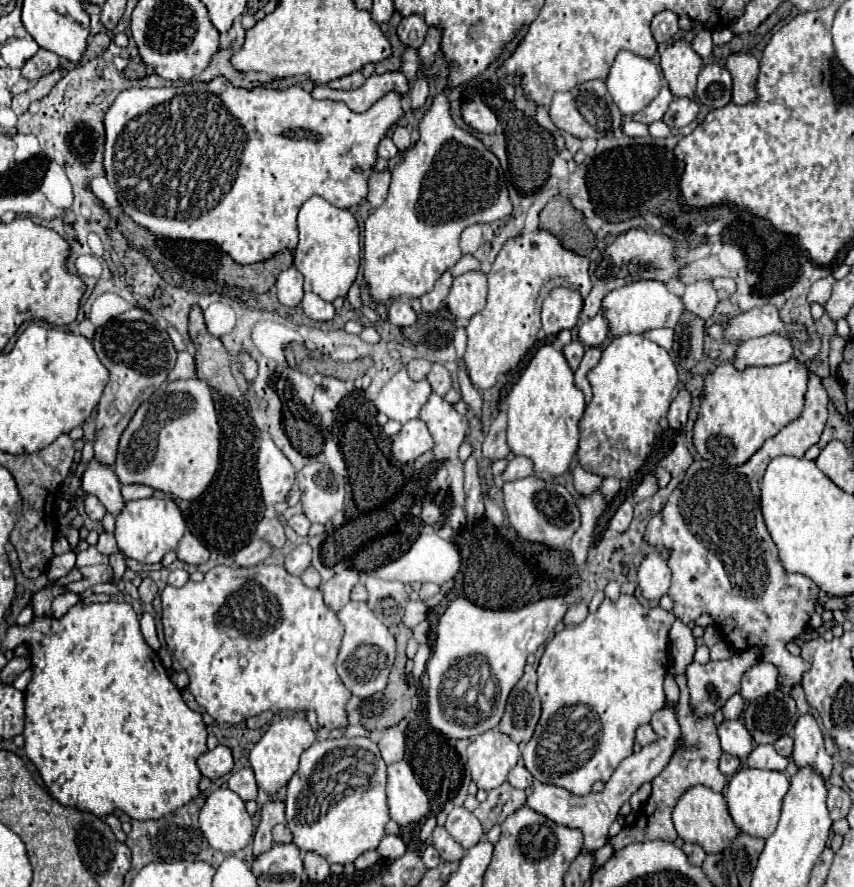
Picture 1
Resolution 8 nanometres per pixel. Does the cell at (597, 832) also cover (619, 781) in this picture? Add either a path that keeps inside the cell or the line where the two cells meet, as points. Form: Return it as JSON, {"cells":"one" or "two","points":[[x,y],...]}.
{"cells":"one","points":[[608,816]]}

